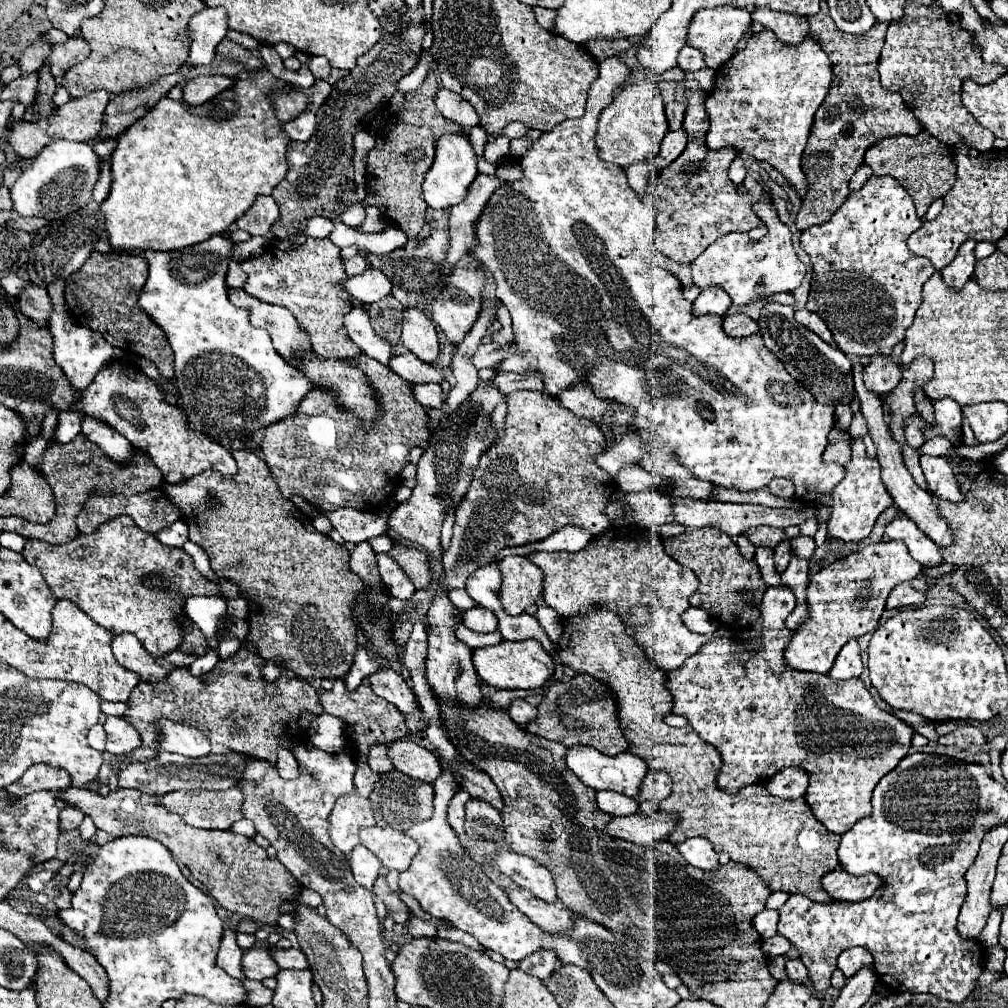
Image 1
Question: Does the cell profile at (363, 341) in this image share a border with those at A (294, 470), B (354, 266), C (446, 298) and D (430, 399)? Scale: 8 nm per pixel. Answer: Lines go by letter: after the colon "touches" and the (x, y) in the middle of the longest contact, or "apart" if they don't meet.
A: touches (375, 359)
B: apart
C: apart
D: apart

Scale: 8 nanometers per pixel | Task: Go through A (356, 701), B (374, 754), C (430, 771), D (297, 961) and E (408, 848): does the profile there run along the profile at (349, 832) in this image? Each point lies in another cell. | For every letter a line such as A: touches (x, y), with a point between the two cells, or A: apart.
A: touches (360, 794)
B: apart
C: apart
D: apart
E: touches (361, 829)

